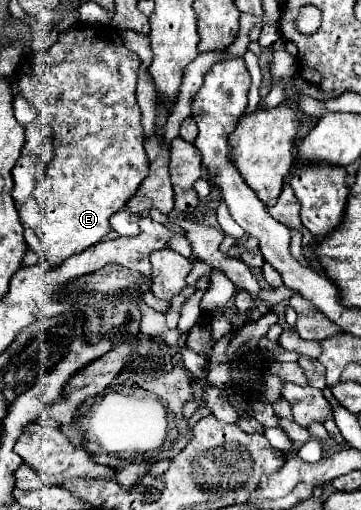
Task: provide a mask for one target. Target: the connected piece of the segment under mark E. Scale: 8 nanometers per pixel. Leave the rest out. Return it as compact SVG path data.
M79 24L59 30L57 42L47 52L39 54L17 78L19 94L35 108L33 122L51 126L53 130L53 160L31 193L43 208L35 232L47 246L45 258L51 266L59 266L65 258L97 244L111 230L109 218L125 206L135 188L149 174L149 160L143 150L141 110L135 100L139 68L141 58L125 48L121 34L115 28L97 30Z

